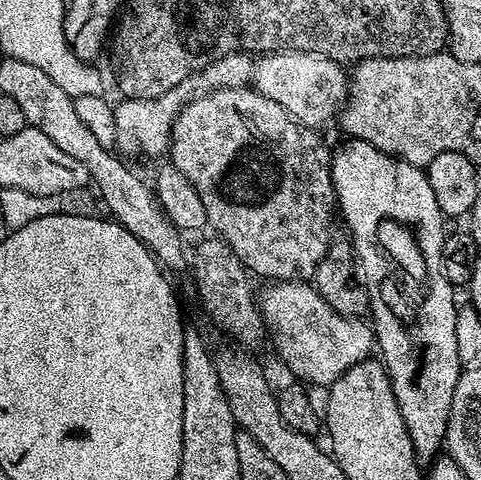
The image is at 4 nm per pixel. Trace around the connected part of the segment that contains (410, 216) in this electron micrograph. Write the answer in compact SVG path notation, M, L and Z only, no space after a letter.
M353 139L343 140L342 149L334 149L331 159L330 159L330 174L332 175L332 183L334 184L334 196L336 198L337 208L340 210L340 217L343 217L346 220L346 229L350 234L348 234L349 240L352 242L354 247L354 256L358 258L358 268L360 270L361 280L364 282L366 287L366 293L370 297L370 307L368 310L369 316L374 316L374 321L372 320L372 328L374 332L374 336L376 338L376 347L378 351L382 351L380 354L381 360L384 362L386 366L387 373L390 374L390 382L392 383L392 387L394 388L394 394L398 399L398 406L400 407L400 415L404 415L404 423L408 427L408 435L412 439L412 447L414 448L414 454L418 456L419 462L422 463L430 463L433 462L434 458L439 456L443 452L445 443L446 443L446 428L448 427L448 419L450 418L450 408L452 407L452 395L456 391L456 383L458 382L458 376L462 374L462 370L464 368L464 362L462 360L462 356L458 354L458 348L456 347L456 315L458 314L460 305L459 302L454 302L454 293L456 293L455 286L450 284L448 278L442 273L442 244L446 241L448 236L448 229L445 229L442 224L444 224L444 218L442 216L442 212L440 211L440 207L436 203L436 195L432 195L432 183L426 177L425 168L419 167L417 165L413 165L412 163L408 163L407 161L401 161L399 157L393 157L392 155L388 155L384 151L380 151L376 147L372 147L372 143L368 143L367 141L355 141Z

